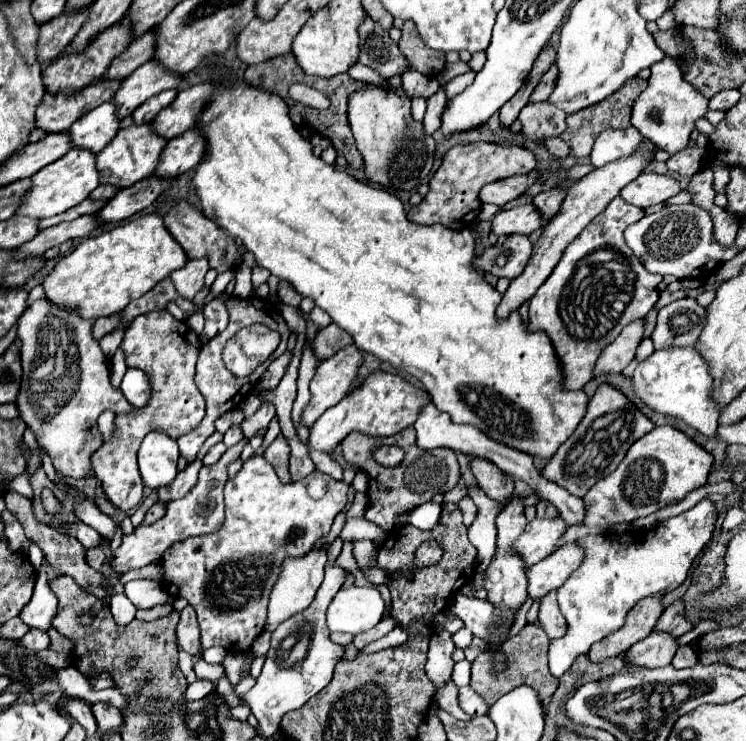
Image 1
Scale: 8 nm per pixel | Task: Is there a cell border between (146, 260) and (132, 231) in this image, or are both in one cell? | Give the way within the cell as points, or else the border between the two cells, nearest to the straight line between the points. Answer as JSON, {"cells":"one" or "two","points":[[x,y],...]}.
{"cells":"one","points":[[142,244]]}

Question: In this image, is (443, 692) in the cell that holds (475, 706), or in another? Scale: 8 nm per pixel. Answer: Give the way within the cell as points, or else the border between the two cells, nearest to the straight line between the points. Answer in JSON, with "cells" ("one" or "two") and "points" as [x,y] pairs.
{"cells":"two","points":[[459,686],[458,699],[460,707],[466,713],[468,713],[468,715],[471,715],[471,718]]}

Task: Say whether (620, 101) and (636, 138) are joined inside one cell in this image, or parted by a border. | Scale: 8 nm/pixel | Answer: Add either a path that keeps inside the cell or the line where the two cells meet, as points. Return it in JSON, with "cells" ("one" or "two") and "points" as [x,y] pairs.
{"cells":"two","points":[[590,156],[590,153],[592,152],[592,147],[594,146],[594,141],[605,130],[608,130],[609,128],[627,129],[629,126],[631,126]]}

